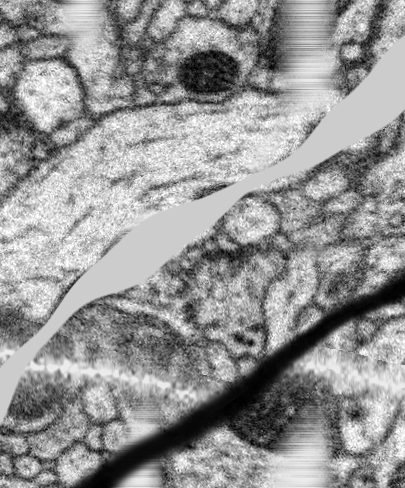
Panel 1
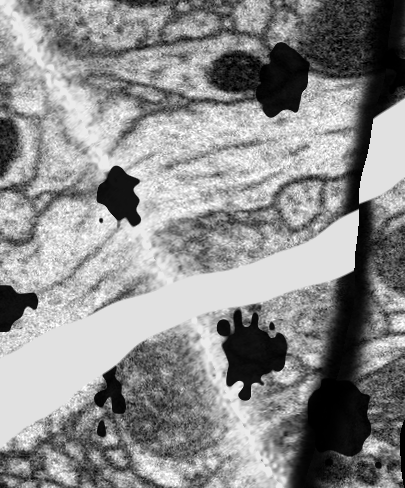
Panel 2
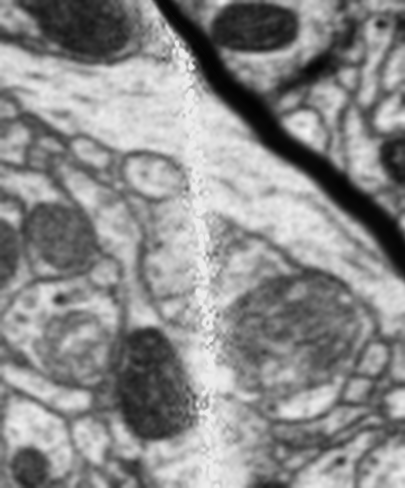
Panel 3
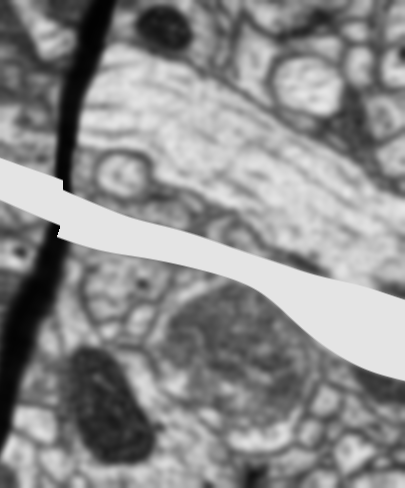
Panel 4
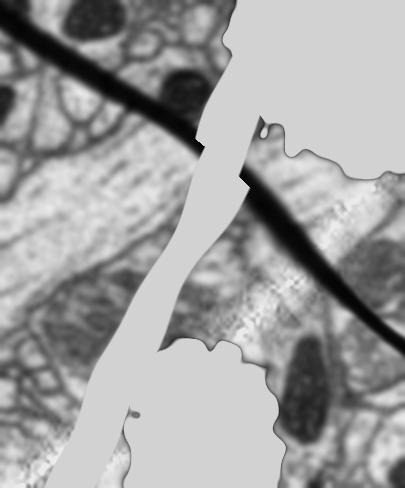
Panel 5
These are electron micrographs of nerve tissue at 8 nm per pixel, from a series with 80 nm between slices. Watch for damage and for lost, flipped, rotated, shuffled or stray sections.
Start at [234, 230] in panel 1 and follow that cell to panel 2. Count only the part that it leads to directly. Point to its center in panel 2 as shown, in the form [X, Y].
[298, 204]

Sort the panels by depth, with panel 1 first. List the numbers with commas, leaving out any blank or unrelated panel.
1, 4, 3, 5, 2

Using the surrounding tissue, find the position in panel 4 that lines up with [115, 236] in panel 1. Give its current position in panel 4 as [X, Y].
[251, 215]

